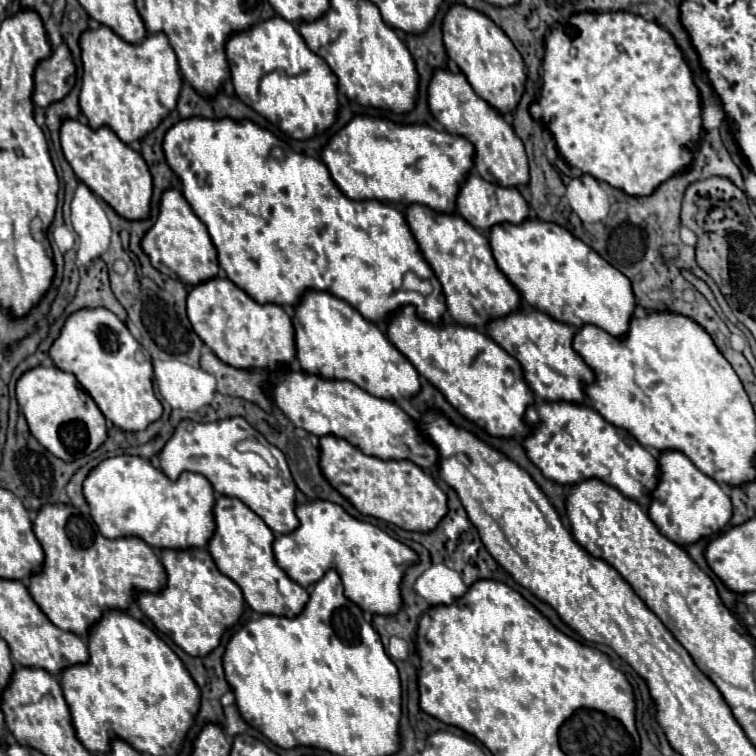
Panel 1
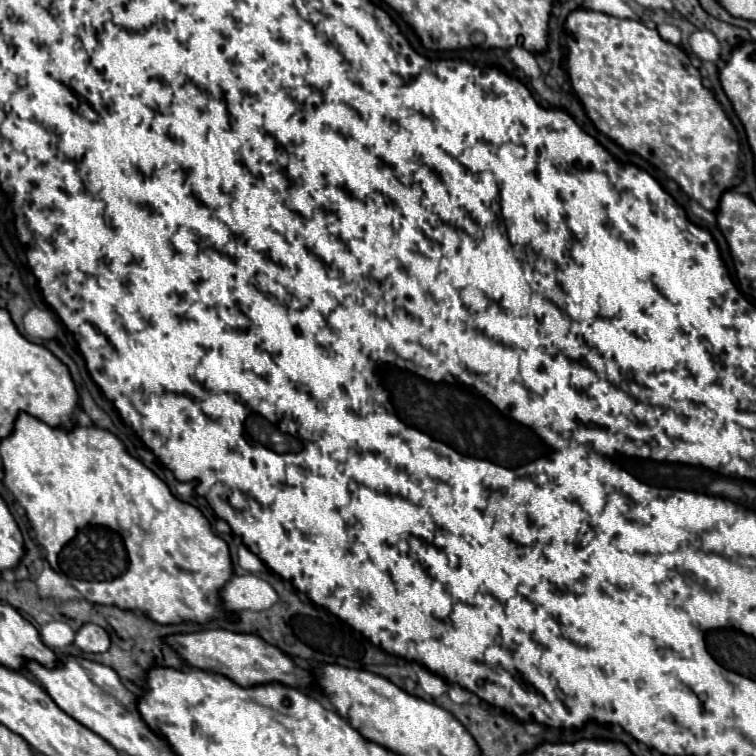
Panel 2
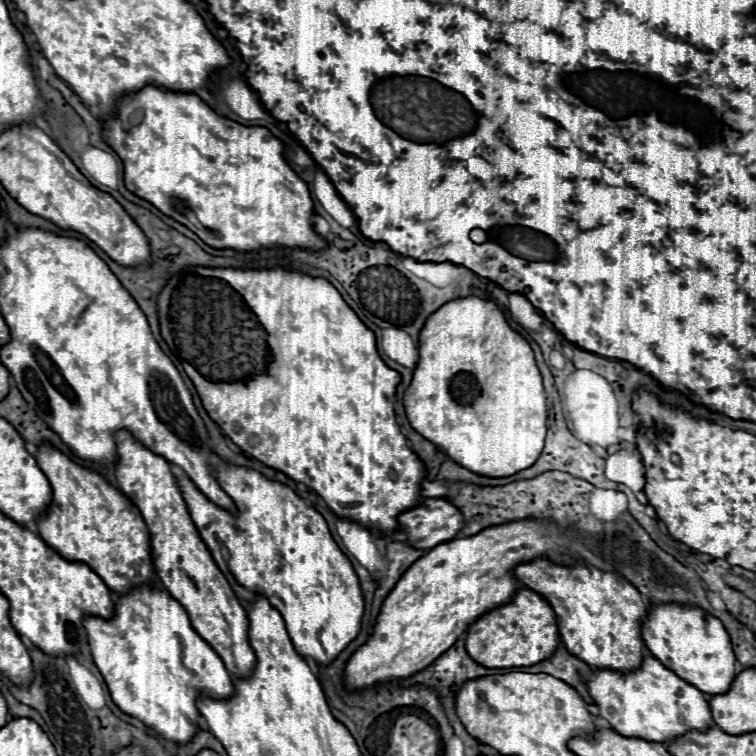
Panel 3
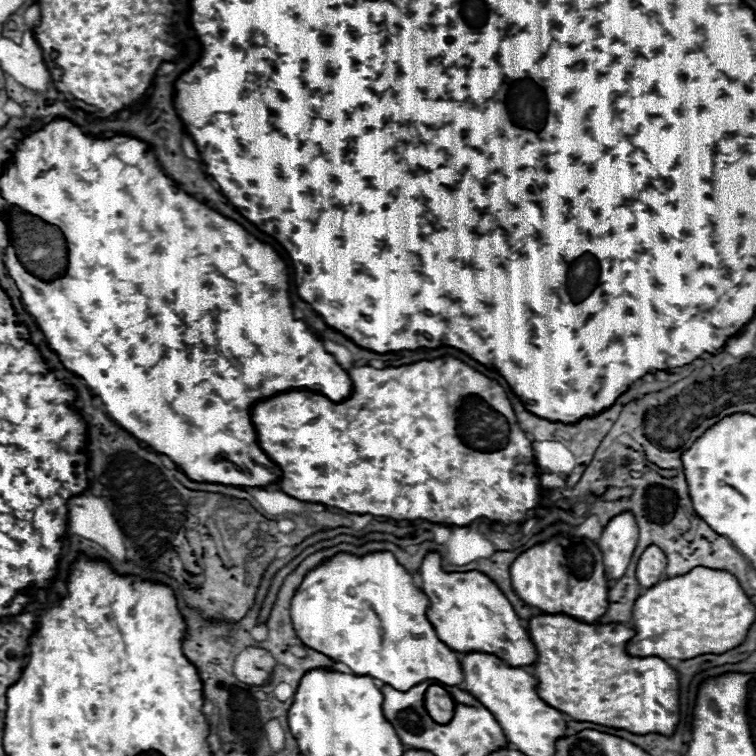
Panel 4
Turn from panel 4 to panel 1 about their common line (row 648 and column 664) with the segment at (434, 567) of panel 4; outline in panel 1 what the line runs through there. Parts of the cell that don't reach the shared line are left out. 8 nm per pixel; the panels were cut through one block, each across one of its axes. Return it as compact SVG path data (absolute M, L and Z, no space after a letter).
M666 450L660 460L660 484L652 492L652 502L648 508L650 520L658 530L678 546L688 546L698 542L702 536L708 538L718 534L732 518L732 502L728 492L710 476L700 472L682 452Z

